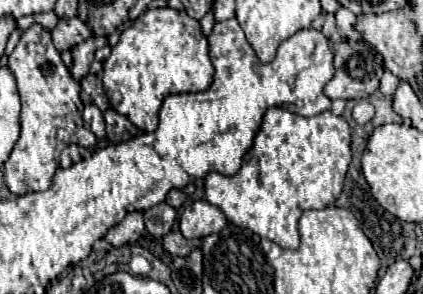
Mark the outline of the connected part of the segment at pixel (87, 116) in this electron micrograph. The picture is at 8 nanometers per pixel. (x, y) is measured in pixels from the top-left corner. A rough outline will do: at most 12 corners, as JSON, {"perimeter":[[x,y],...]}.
{"perimeter":[[95,104],[85,106],[83,120],[97,138],[105,138],[105,120]]}

